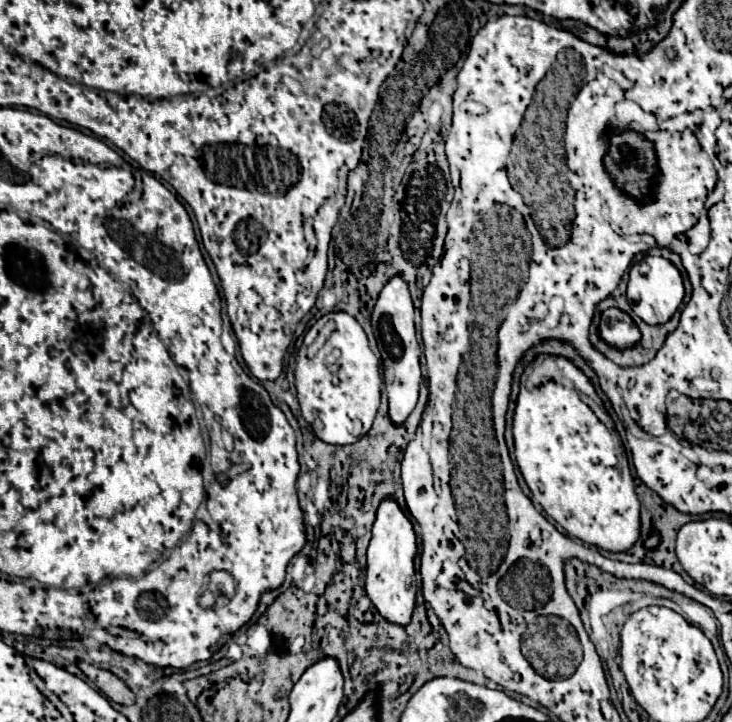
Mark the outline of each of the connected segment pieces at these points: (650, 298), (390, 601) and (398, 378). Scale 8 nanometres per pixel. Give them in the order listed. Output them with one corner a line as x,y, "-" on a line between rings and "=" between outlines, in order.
647,255
639,263
635,263
629,271
629,285
627,285
627,299
633,307
633,311
649,325
665,323
673,317
677,307
681,305
685,295
681,273
673,263
669,263
663,257
651,257
=
385,499
377,509
377,519
371,531
371,543
367,547
367,569
365,569
365,591
381,617
395,625
407,625
415,609
415,533
407,515
399,509
393,499
=
393,277
381,291
377,305
371,315
373,331
377,337
381,361
383,361
383,375
385,375
385,387
389,397
389,417
391,423
403,425
409,417
409,413
417,405
419,385
423,381
421,369
419,369
419,343
415,337
415,325
413,325
413,301
407,289
407,283
401,277

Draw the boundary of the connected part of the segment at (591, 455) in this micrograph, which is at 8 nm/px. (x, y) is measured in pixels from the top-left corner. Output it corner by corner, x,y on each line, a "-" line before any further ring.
553,357
553,359
557,363
557,367
561,369
561,373
567,377
569,387
563,387
557,381
547,379
547,381
543,381
541,387
535,387
533,391
521,389
517,407
515,407
515,419
513,419
517,465
527,481
533,497
539,501
539,505
545,509
545,513
549,517
553,517
569,535
573,535
589,545
611,551
611,553
629,551
641,535
641,531
639,531
641,519
639,519
639,499
633,489
633,477
623,443
603,402
598,394
593,394
595,389
591,385
591,381
565,357

